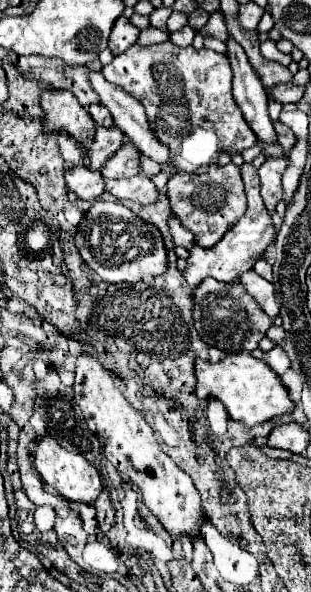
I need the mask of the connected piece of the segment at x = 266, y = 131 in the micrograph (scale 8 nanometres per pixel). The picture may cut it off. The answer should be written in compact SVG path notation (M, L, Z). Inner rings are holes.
M227 39L227 59L233 69L233 97L249 123L255 131L257 139L263 143L277 143L277 133L273 129L273 121L267 111L267 95L261 87L261 81L253 67L247 61L243 47L235 39Z

